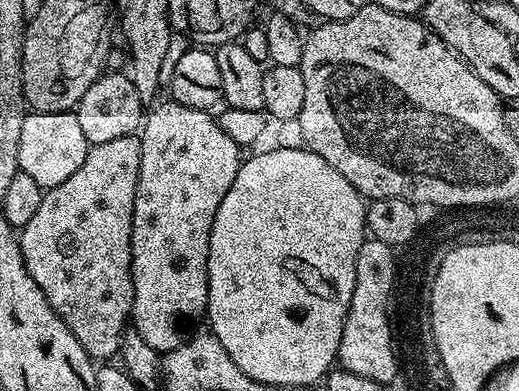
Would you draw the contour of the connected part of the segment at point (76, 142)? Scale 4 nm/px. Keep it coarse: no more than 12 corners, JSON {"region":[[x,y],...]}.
{"region":[[28,112],[18,164],[49,190],[82,168],[75,113]]}

